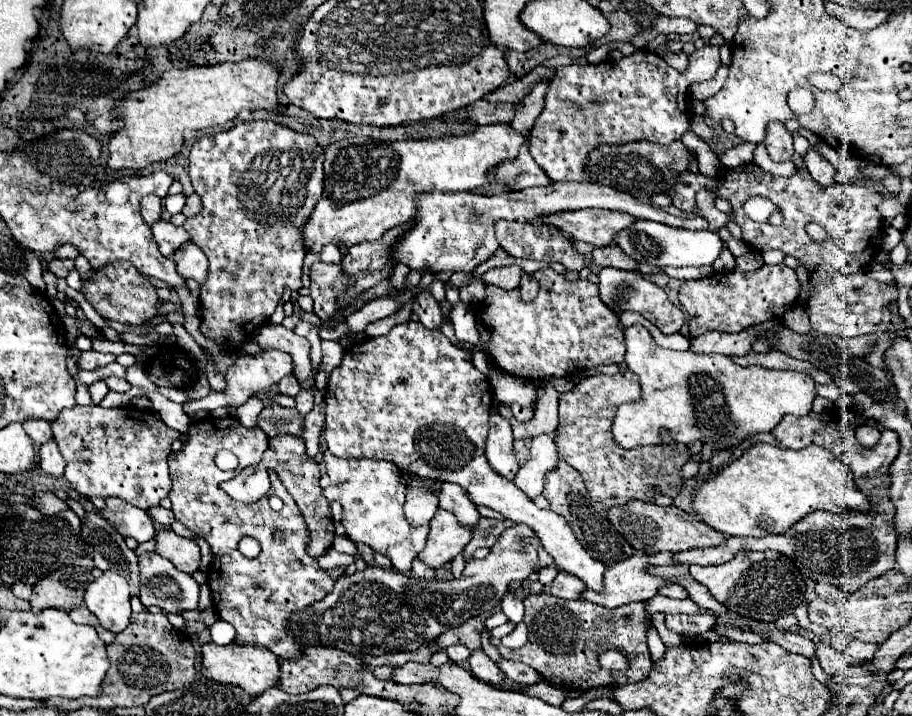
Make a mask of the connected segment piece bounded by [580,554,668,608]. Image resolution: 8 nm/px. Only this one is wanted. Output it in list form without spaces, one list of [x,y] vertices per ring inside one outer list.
[[[634,554],[622,562],[616,562],[604,572],[602,592],[592,592],[590,588],[586,588],[580,598],[604,608],[616,608],[628,602],[646,602],[648,598],[658,594],[660,586],[668,584],[666,580],[648,574],[646,568],[646,554]]]

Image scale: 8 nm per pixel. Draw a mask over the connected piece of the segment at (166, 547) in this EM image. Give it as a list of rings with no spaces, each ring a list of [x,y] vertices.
[[[164,528],[156,534],[156,552],[170,560],[178,570],[194,574],[200,566],[200,546],[194,540],[174,534],[170,528]]]

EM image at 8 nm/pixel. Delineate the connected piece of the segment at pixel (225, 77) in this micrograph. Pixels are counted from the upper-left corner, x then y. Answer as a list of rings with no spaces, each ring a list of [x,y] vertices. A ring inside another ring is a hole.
[[[242,60],[242,62],[222,62],[216,66],[190,66],[184,70],[172,68],[164,72],[164,76],[152,84],[146,90],[128,94],[126,100],[120,100],[118,108],[122,110],[124,128],[118,130],[110,140],[110,158],[108,158],[108,172],[132,168],[140,170],[148,164],[168,160],[176,156],[182,150],[182,132],[186,128],[203,130],[214,126],[223,126],[233,121],[242,108],[254,110],[254,108],[266,108],[276,110],[278,108],[278,96],[276,96],[276,82],[278,82],[278,68],[272,64],[264,64],[260,60]]]

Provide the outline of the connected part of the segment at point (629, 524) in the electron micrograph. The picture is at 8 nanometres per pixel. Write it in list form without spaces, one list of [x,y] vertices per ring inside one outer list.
[[[632,500],[624,506],[616,506],[608,512],[608,520],[612,526],[622,534],[624,540],[630,542],[634,550],[656,554],[656,552],[680,552],[680,550],[692,550],[692,548],[710,548],[720,546],[726,538],[724,534],[708,528],[704,522],[696,520],[694,516],[686,514],[684,510],[676,506],[656,506],[640,500]]]

